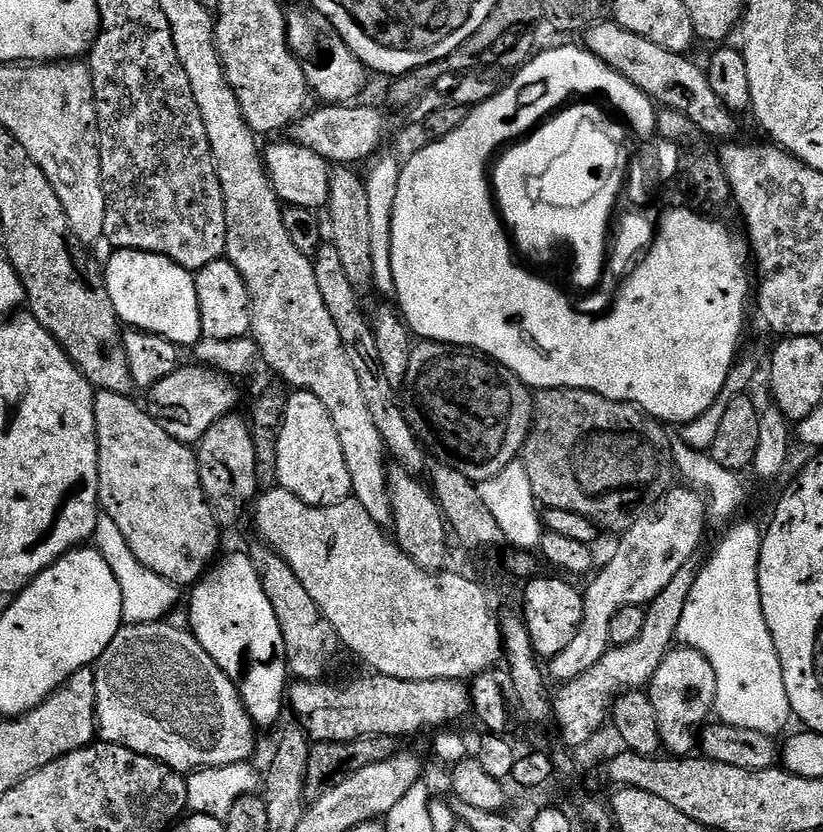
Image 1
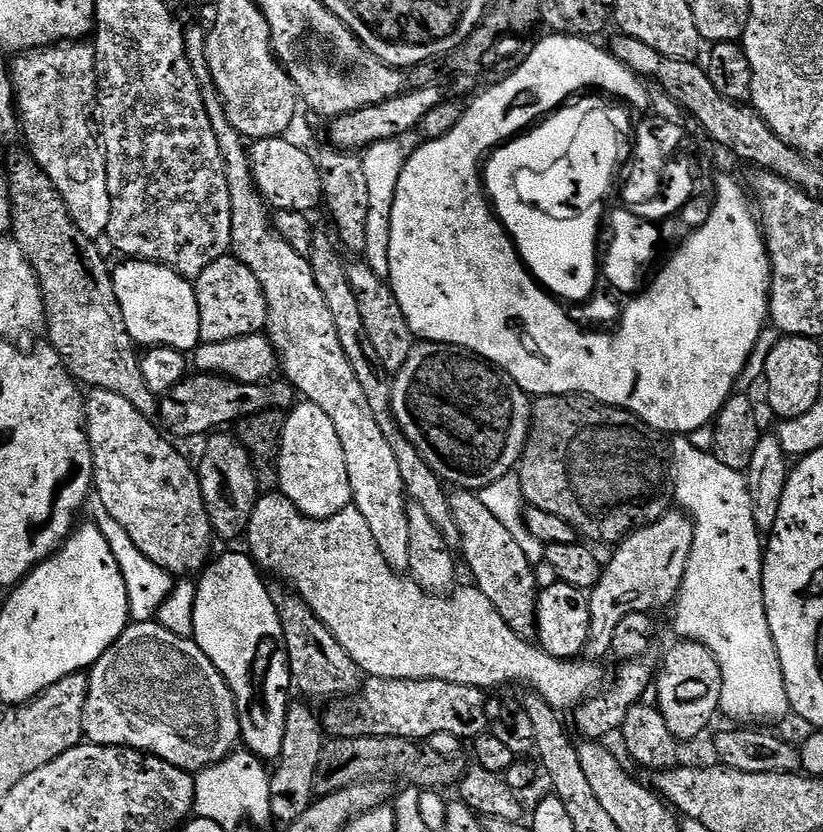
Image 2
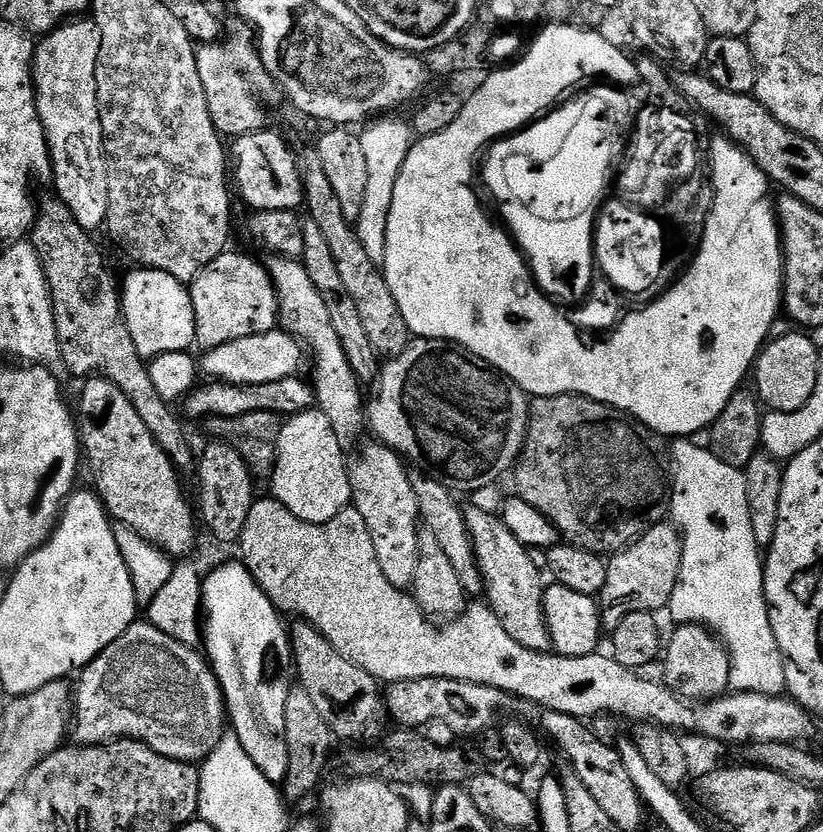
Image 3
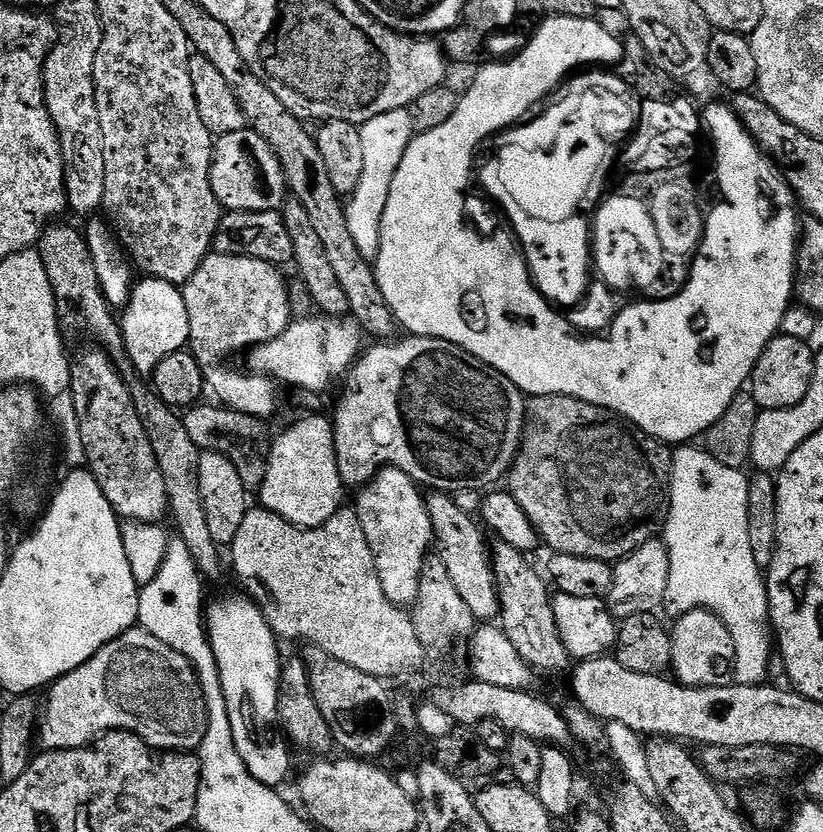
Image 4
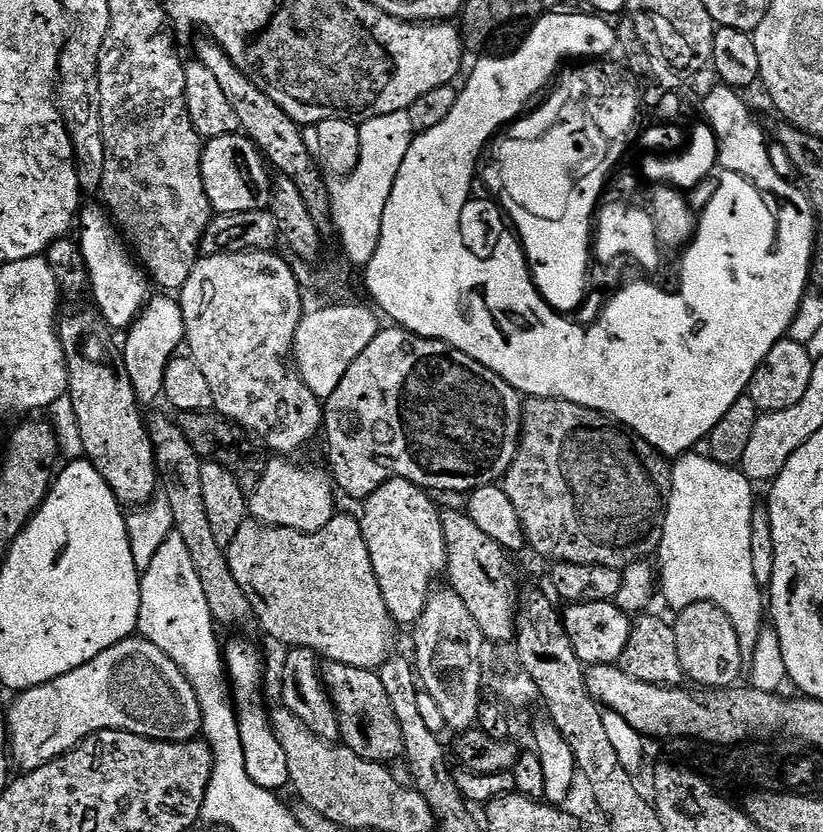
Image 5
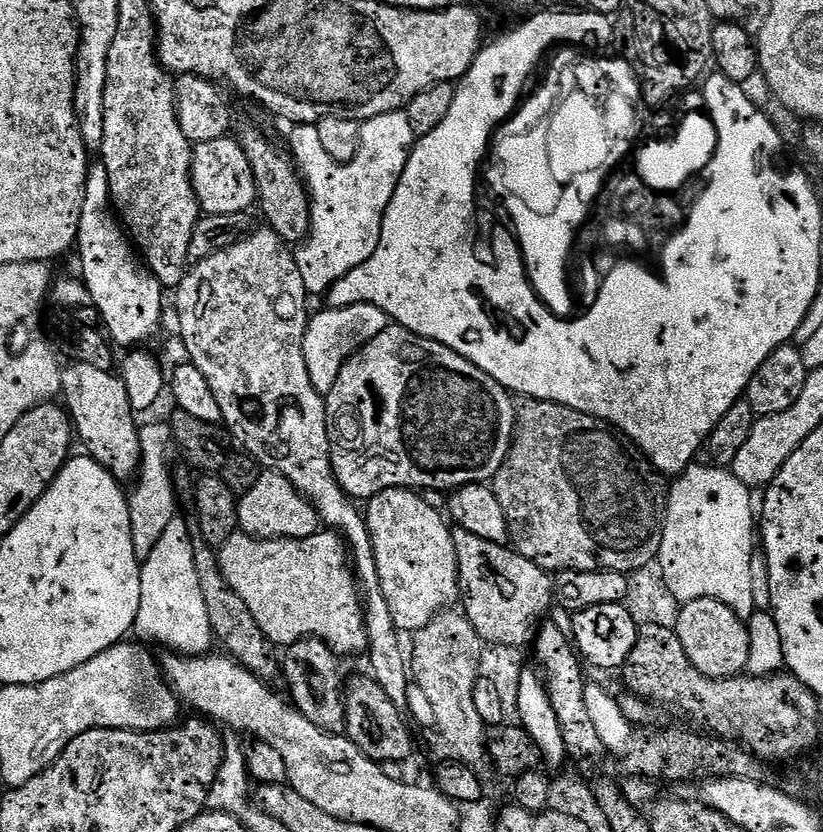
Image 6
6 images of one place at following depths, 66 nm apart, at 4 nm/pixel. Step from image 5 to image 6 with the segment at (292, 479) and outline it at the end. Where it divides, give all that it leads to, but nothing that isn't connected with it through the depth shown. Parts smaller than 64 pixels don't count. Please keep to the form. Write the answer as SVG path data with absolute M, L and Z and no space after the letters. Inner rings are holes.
M275 470L261 474L256 479L256 484L250 486L250 490L239 497L236 509L240 519L239 527L262 540L306 538L314 535L322 524L316 507L281 472Z

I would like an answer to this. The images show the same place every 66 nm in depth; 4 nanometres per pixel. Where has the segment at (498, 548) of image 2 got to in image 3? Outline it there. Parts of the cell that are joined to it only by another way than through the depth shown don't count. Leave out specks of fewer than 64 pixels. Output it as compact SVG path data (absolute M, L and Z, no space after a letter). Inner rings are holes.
M471 506L465 507L463 511L488 607L494 610L506 634L510 634L518 646L526 646L535 652L548 652L552 648L552 639L544 613L546 576L541 565L534 562L530 549L518 542L514 534L510 534L504 520L497 513Z

